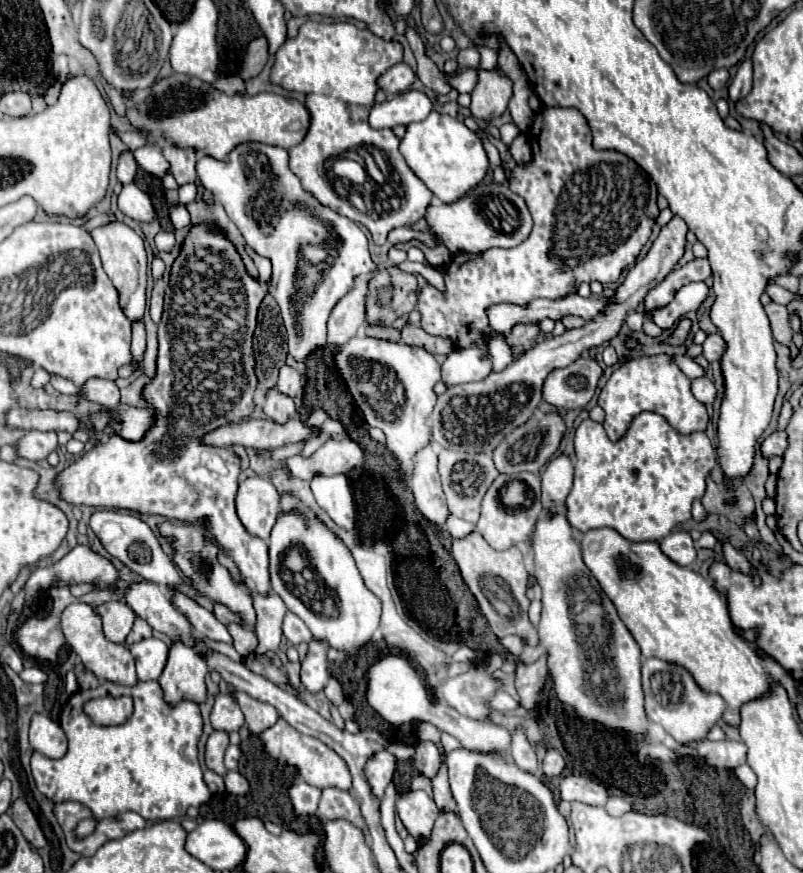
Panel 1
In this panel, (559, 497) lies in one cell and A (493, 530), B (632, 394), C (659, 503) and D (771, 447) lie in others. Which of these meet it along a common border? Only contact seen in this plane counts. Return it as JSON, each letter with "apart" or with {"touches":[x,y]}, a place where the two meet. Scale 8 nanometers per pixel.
{"A":{"touches":[540,493]},"B":"apart","C":{"touches":[570,488]},"D":"apart"}

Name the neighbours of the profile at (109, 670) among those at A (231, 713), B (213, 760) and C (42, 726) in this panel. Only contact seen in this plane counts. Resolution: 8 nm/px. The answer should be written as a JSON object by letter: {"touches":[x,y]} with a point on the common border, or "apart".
{"A":"apart","B":"apart","C":"apart"}

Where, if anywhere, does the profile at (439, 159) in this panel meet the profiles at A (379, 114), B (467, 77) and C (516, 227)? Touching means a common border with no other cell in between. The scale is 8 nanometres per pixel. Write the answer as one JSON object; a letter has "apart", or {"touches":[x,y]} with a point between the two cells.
{"A":{"touches":[419,120]},"B":"apart","C":{"touches":[457,195]}}

